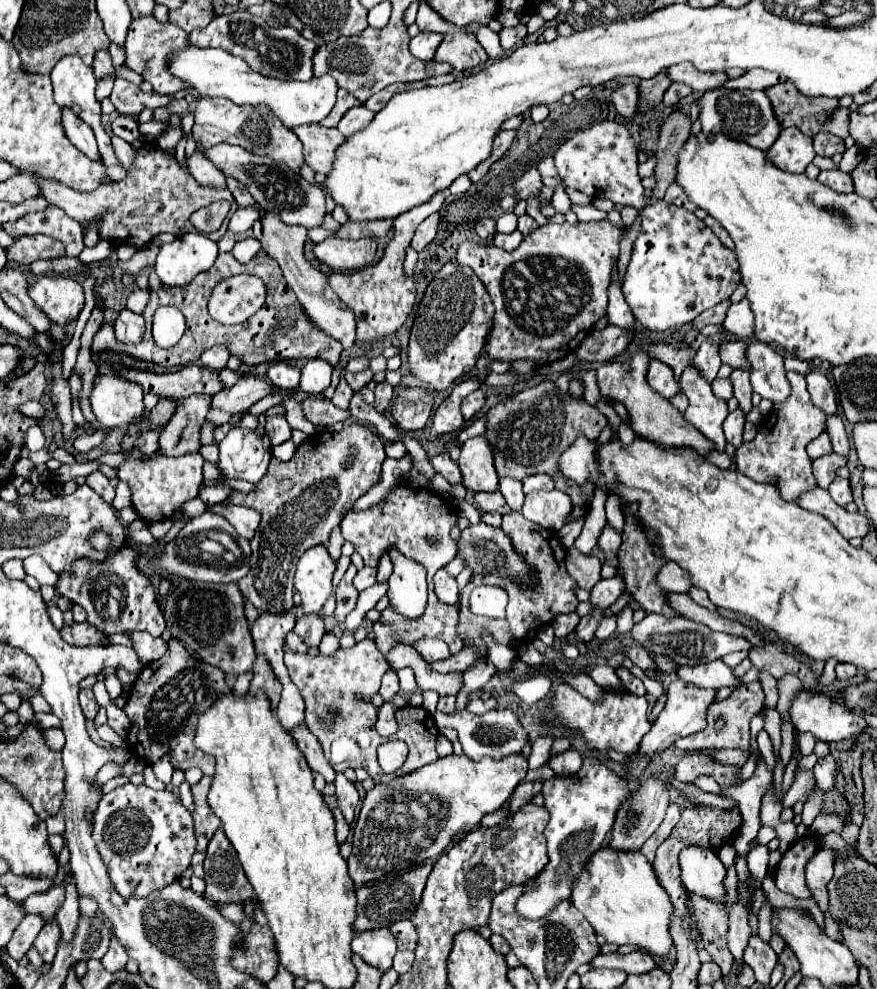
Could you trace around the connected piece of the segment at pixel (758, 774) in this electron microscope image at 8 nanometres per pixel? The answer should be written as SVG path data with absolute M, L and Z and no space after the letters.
M764 759L760 761L760 767L756 767L754 775L748 781L738 783L738 785L719 787L710 776L702 776L694 781L694 784L698 785L703 791L730 797L730 799L734 799L738 803L738 809L740 809L740 813L744 817L742 831L740 831L738 839L734 841L734 847L736 847L738 855L744 855L744 857L748 855L748 851L750 851L748 843L758 835L758 829L762 827L760 817L758 817L760 799L766 793L766 787L768 787L770 781L772 781L772 773L766 769Z

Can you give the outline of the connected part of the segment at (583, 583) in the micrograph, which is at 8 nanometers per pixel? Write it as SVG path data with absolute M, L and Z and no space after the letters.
M574 547L568 551L566 569L568 569L570 577L576 579L576 583L586 591L590 591L600 581L600 561L598 561L598 557L582 555Z

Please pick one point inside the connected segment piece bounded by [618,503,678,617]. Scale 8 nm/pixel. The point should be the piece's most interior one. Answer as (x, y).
(637, 561)

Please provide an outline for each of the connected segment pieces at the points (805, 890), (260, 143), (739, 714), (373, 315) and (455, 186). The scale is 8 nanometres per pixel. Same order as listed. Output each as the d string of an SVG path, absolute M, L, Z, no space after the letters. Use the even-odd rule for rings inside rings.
M806 835L798 839L780 859L776 869L776 887L784 893L790 893L794 897L802 899L814 899L810 887L804 879L804 869L812 855L820 849L816 835Z
M198 97L196 111L194 111L194 127L192 135L196 143L204 147L212 147L214 143L230 143L240 145L250 153L264 155L276 161L286 163L292 171L300 173L304 163L304 153L300 139L296 139L296 133L286 129L276 115L266 105L236 105L228 99L214 99L214 97Z
M758 681L748 683L748 685L744 685L742 689L732 691L732 695L730 695L728 699L718 701L718 703L712 703L712 705L708 707L708 715L706 715L706 721L708 721L706 729L698 731L698 733L694 733L694 735L688 735L688 737L684 737L684 739L678 739L678 741L674 743L674 747L680 749L680 751L684 751L684 753L702 751L702 749L708 749L708 751L714 751L714 749L740 749L740 751L744 751L746 755L752 755L752 757L756 759L756 763L758 763L758 761L760 761L760 753L754 751L752 745L750 745L750 737L752 737L752 735L750 735L750 719L752 719L756 713L760 713L762 709L764 709L764 691L762 691L762 685L760 685ZM720 715L726 719L726 727L724 727L720 733L716 733L714 721L716 721L716 717L720 717Z
M444 191L436 193L428 203L422 203L420 207L414 207L414 209L406 211L404 215L400 215L398 219L394 219L394 237L386 245L384 255L378 263L368 265L360 271L352 271L352 273L336 273L336 271L326 273L328 285L336 291L336 295L342 299L342 303L346 307L350 307L356 315L356 347L372 349L378 343L382 343L386 337L394 335L406 323L406 319L416 303L416 283L414 283L414 279L408 279L402 271L406 247L410 245L418 223L424 221L428 215L436 213L442 207L444 199L446 199Z
M466 174L461 175L452 183L452 185L449 187L449 191L452 195L456 196L459 194L464 194L468 189L471 187L472 182L468 178Z

